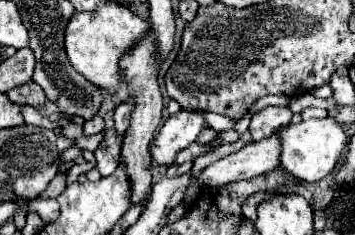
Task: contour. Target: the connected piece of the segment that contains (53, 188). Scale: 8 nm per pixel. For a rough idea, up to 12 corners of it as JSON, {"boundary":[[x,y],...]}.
{"boundary":[[67,171],[57,174],[40,198],[56,199],[66,188]]}

